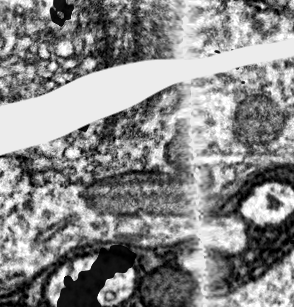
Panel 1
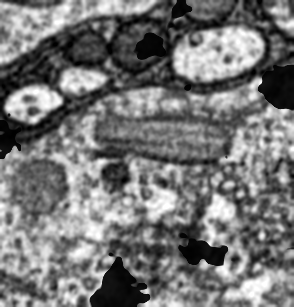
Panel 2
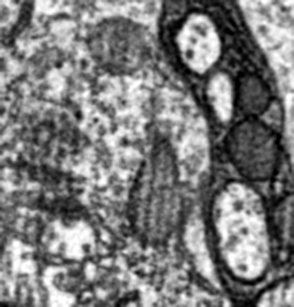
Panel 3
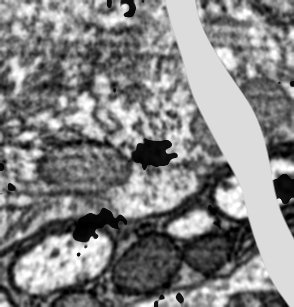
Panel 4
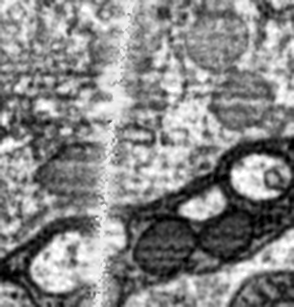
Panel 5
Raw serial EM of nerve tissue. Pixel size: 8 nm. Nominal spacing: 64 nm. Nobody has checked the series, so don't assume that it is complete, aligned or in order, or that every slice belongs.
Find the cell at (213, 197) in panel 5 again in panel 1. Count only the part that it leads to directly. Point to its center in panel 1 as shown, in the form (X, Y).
(227, 235)

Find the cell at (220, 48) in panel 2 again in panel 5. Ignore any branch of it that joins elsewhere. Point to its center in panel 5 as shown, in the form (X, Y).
(74, 257)

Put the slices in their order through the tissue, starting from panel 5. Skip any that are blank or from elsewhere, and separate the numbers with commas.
5, 4, 3, 2, 1

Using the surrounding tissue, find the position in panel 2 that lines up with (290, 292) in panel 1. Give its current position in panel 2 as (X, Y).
(19, 21)

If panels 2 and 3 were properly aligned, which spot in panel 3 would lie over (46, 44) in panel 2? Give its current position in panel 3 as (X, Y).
(261, 57)

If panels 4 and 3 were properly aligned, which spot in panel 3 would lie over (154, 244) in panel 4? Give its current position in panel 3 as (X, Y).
(233, 141)

